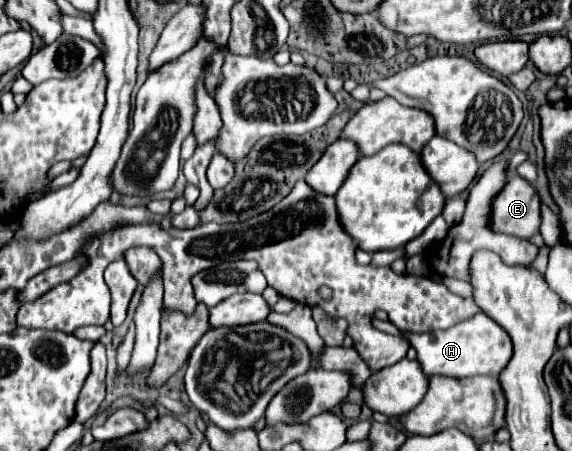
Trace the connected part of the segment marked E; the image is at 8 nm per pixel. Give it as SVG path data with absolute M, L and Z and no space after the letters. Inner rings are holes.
M519 176L509 178L505 188L501 188L501 194L493 198L489 226L493 232L517 238L539 234L541 206L535 188Z

